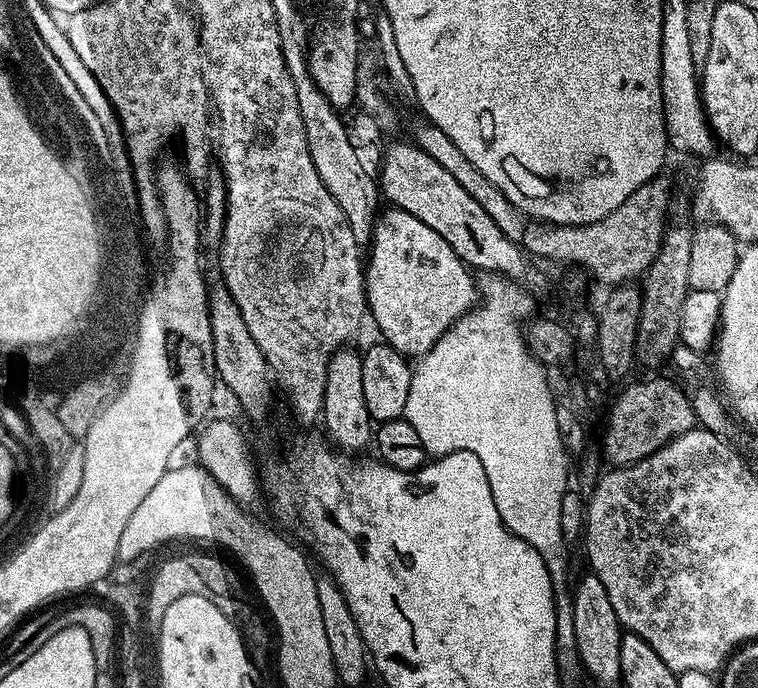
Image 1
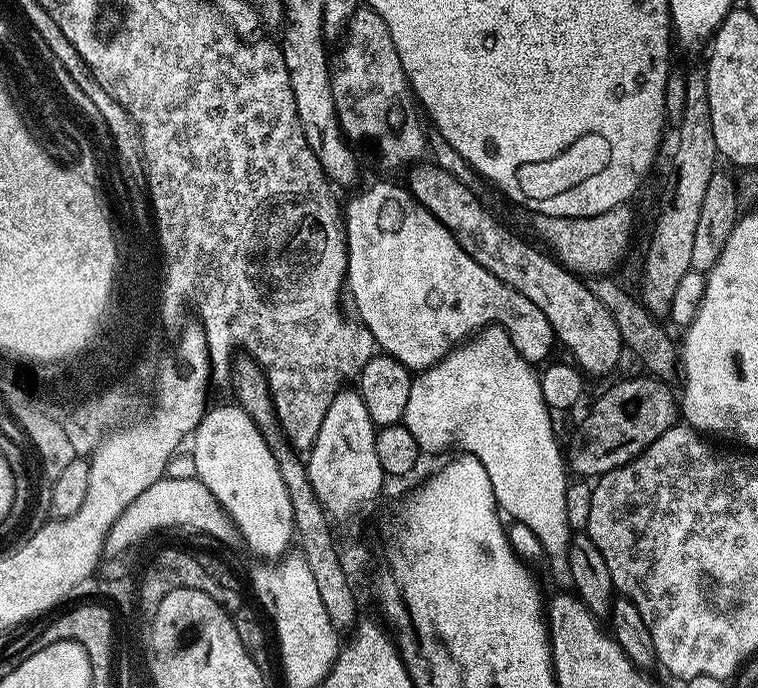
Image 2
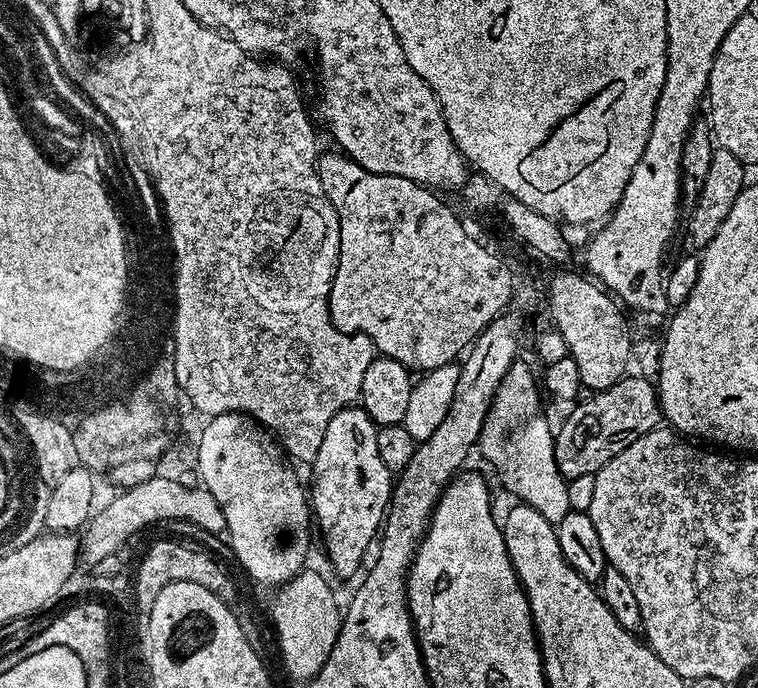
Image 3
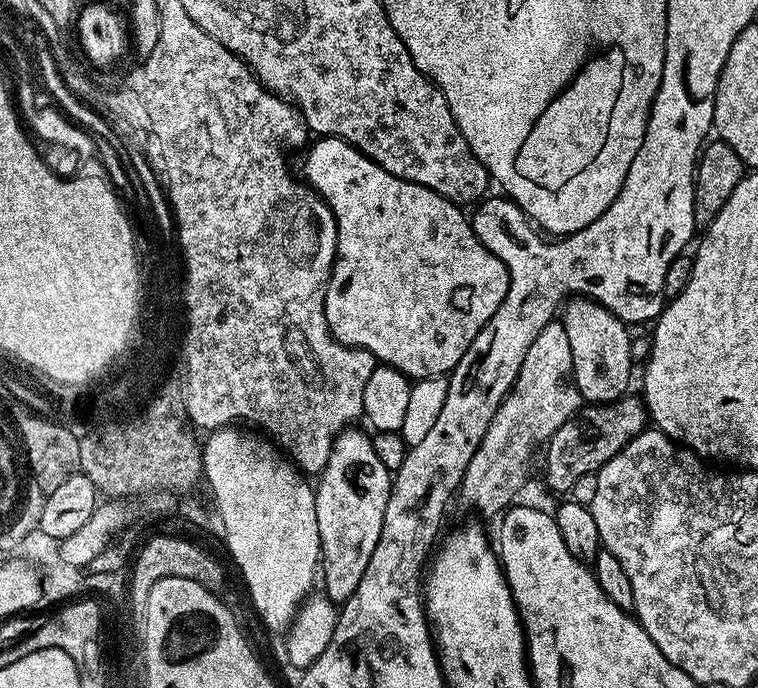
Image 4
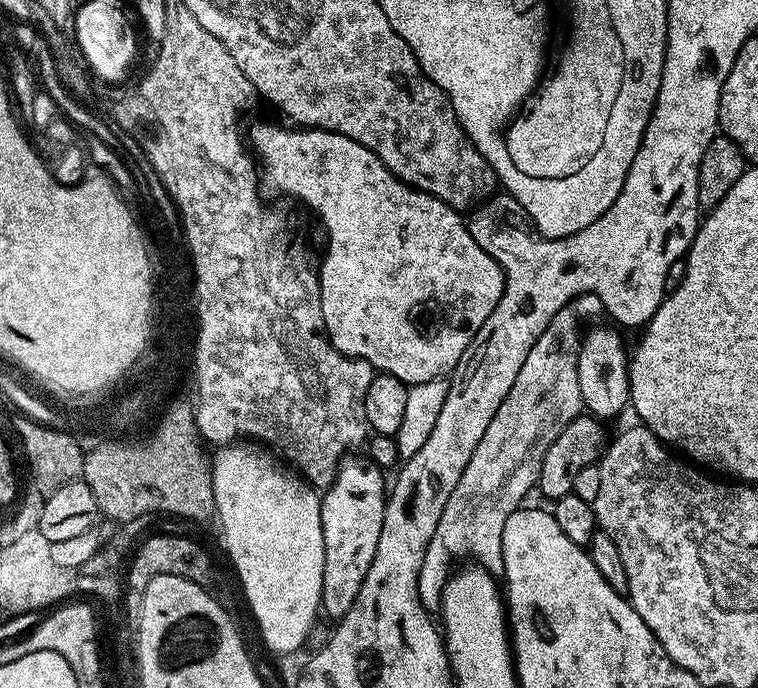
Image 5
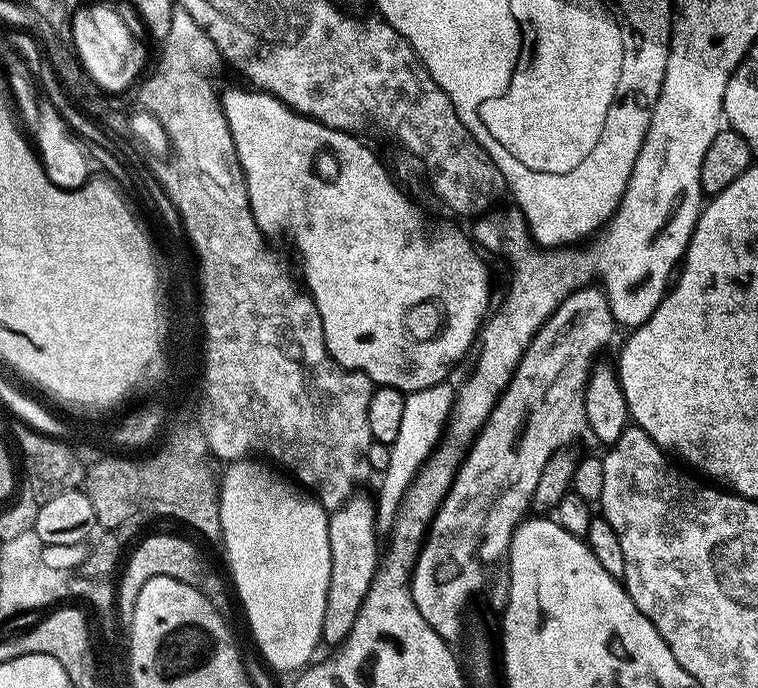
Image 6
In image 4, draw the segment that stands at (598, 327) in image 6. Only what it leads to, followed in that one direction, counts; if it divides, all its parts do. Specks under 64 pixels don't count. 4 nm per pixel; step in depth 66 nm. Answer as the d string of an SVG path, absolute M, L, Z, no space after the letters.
M563 323L547 324L526 350L516 384L498 406L479 450L470 458L470 466L466 466L464 481L458 489L459 499L461 496L484 516L496 517L515 501L512 499L528 480L536 451L539 453L554 432L582 408L580 392L570 379L571 375L570 338L566 338Z

